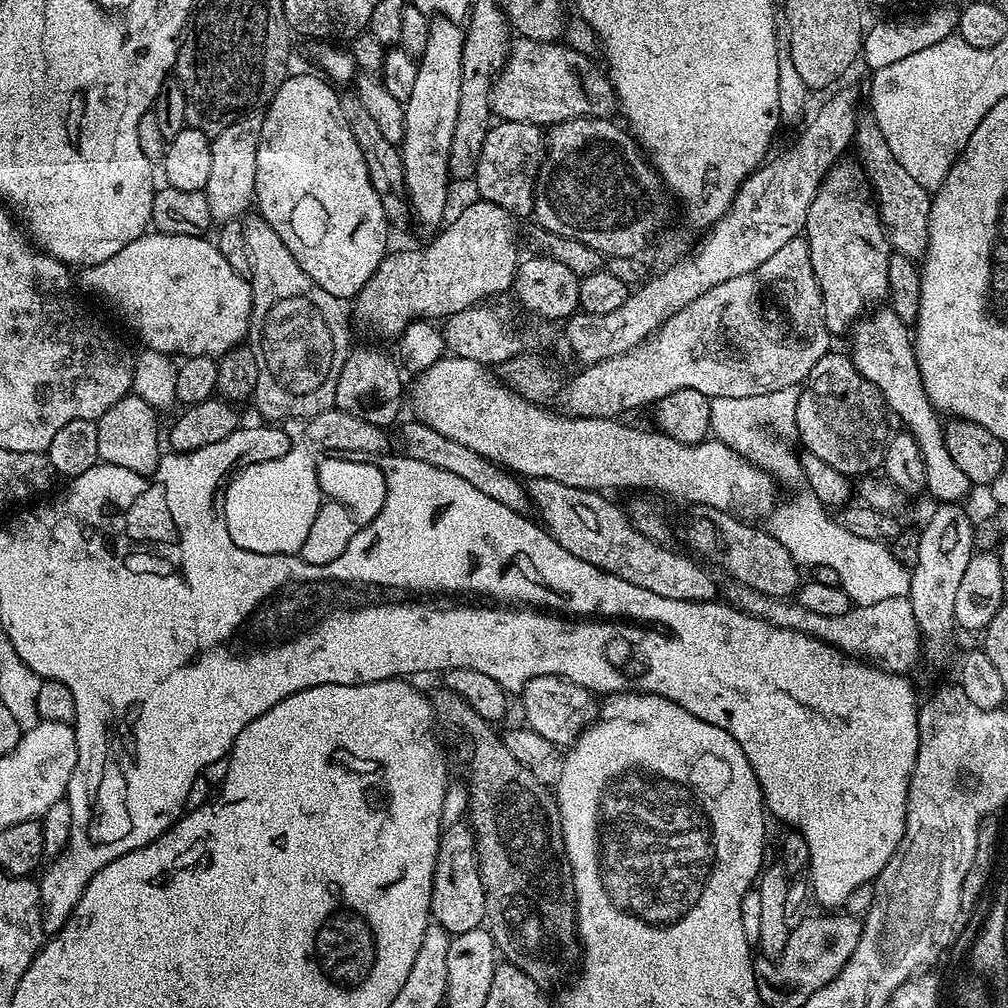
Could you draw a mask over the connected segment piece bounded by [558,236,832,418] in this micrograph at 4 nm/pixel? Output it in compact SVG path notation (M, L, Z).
M796 237L791 239L790 242L786 242L786 245L782 246L781 249L777 251L773 255L773 257L766 258L765 262L762 262L760 266L756 267L754 270L747 272L744 275L739 275L738 278L732 278L727 282L719 283L718 286L711 287L710 290L705 292L705 294L699 295L698 298L694 300L694 302L690 302L689 306L683 308L683 310L677 312L676 314L672 315L670 318L666 320L666 322L658 327L656 332L652 334L652 336L648 337L643 343L639 344L638 347L632 348L630 351L622 354L622 355L615 355L614 358L606 358L606 362L598 362L597 364L589 364L587 366L581 367L579 370L580 373L577 374L576 377L573 378L572 381L567 381L566 384L566 391L559 397L558 406L559 411L563 413L565 416L603 416L605 418L616 418L619 417L621 414L620 412L624 410L630 410L632 408L638 408L644 404L651 405L652 403L658 402L662 397L669 396L670 393L677 392L680 389L692 389L697 390L699 393L703 394L703 396L707 397L709 400L718 399L718 398L744 398L744 397L753 397L755 394L764 394L773 392L776 389L784 389L790 387L797 387L803 383L805 377L808 376L810 370L814 368L814 363L818 362L820 358L822 358L825 353L827 353L830 349L832 344L830 344L830 339L832 339L832 334L829 332L828 328L824 325L824 318L823 312L821 310L821 292L818 290L817 280L813 276L813 267L810 266L810 258L809 258L809 248L807 241L804 240L803 237Z

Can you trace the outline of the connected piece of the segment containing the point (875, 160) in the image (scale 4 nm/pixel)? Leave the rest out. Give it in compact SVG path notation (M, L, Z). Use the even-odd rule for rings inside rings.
M874 122L861 123L856 129L854 141L855 159L864 174L871 191L874 203L880 213L880 223L888 237L888 243L895 251L909 258L923 257L928 251L928 214L932 209L932 196L929 189L918 186L902 166L890 154L890 146L886 146L886 138L882 138L882 130Z

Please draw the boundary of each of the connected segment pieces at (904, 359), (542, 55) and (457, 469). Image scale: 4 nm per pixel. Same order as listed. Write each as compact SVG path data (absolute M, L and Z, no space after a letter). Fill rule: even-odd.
M880 306L860 317L850 329L852 364L884 395L884 403L900 420L906 431L912 435L914 442L922 450L922 462L926 470L924 487L927 495L932 495L940 504L955 504L963 501L963 496L970 491L966 474L954 466L954 458L946 450L944 427L941 413L932 407L924 390L922 376L916 365L916 352L910 328L905 321L894 314L890 306Z
M523 38L517 41L507 49L504 69L492 82L493 117L551 126L579 116L608 118L617 111L612 82L593 57L583 56L564 42L547 44Z
M415 418L409 420L409 424L399 425L399 428L401 427L399 451L403 455L418 462L426 462L430 466L438 466L442 470L450 470L450 474L458 474L458 478L470 482L470 486L482 490L482 494L494 498L494 502L502 502L502 506L510 506L510 510L522 513L529 511L528 489L508 469L501 468L482 454L470 450L470 446L462 446L462 442L454 442L454 438L446 438L446 434L438 434L438 430L420 423Z

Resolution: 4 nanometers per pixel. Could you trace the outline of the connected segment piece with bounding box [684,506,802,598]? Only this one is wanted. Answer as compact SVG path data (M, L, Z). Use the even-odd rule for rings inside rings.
M696 506L689 512L692 513L689 514L688 525L684 528L689 546L697 552L697 557L705 556L706 559L713 560L726 575L733 576L737 585L773 598L791 597L800 587L801 569L790 558L786 546L782 546L763 527L755 528L752 525L755 523L745 522L737 515L710 506Z

